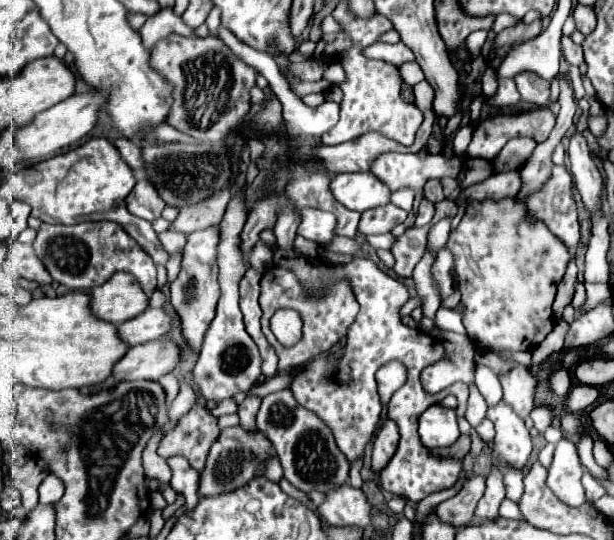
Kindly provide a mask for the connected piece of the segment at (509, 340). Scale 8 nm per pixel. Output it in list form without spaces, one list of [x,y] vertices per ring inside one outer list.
[[[504,198],[500,202],[494,202],[494,200],[484,200],[484,202],[474,202],[470,208],[466,208],[458,228],[450,234],[450,240],[446,244],[454,258],[456,258],[456,274],[458,274],[458,290],[462,292],[462,304],[466,306],[466,312],[464,312],[464,326],[470,334],[470,338],[480,344],[484,350],[494,350],[494,352],[500,352],[504,348],[508,350],[530,350],[530,348],[536,348],[554,328],[554,316],[552,316],[552,302],[554,302],[554,296],[556,296],[556,286],[558,282],[562,280],[564,272],[566,272],[566,264],[570,262],[570,252],[568,248],[564,248],[564,244],[560,240],[556,240],[556,236],[552,236],[552,232],[548,232],[548,228],[544,228],[544,224],[540,224],[538,220],[532,220],[526,212],[526,202],[524,200],[514,200],[514,198]]]

